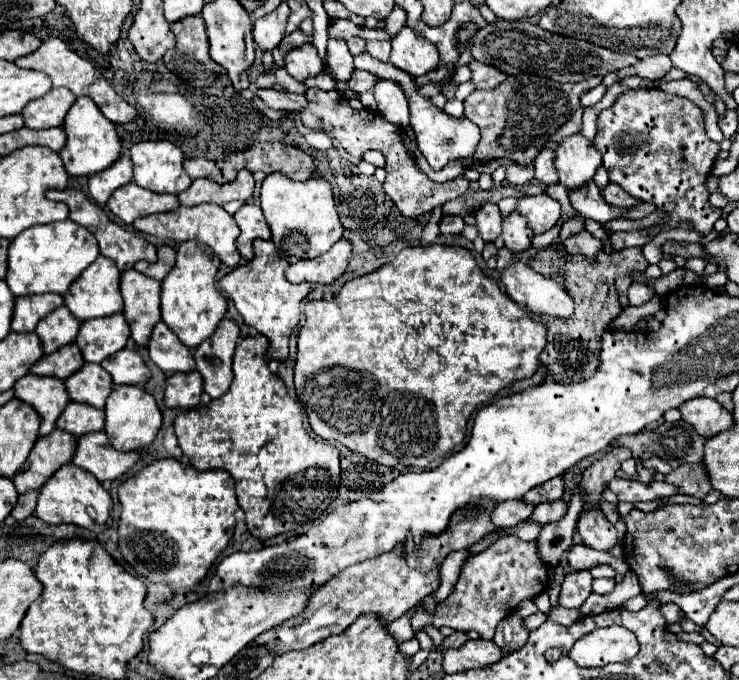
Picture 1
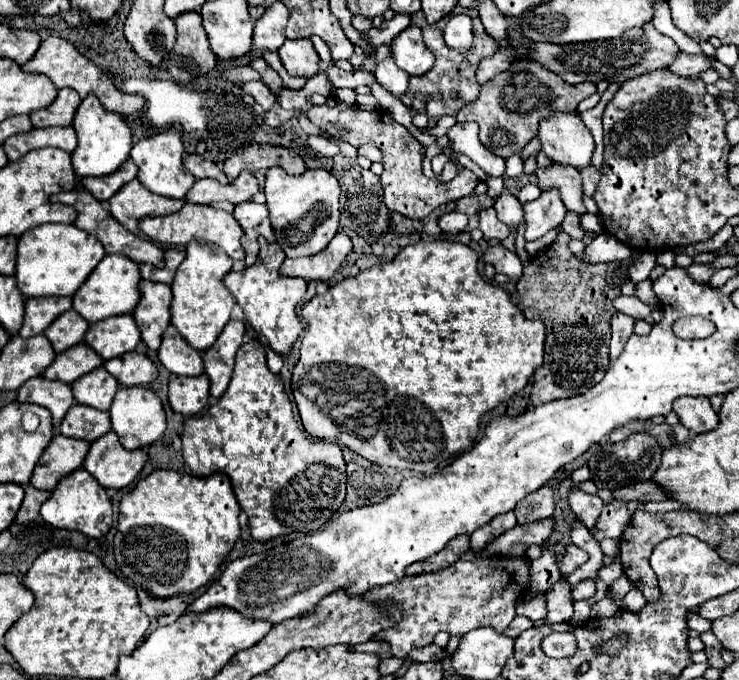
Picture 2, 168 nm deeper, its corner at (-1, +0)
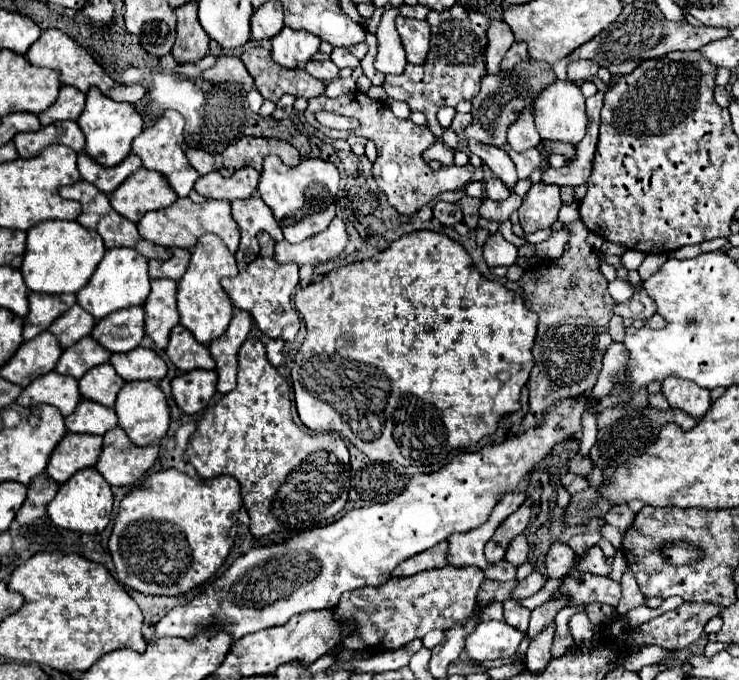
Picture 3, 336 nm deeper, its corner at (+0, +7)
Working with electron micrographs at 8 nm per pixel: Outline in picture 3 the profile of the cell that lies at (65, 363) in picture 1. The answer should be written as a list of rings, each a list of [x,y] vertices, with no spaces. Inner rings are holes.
[[[84,337],[62,353],[62,357],[56,365],[56,371],[62,375],[80,379],[86,371],[90,371],[96,365],[106,363],[110,357],[112,357],[112,353],[108,349],[104,349],[98,341],[94,341],[92,337]]]

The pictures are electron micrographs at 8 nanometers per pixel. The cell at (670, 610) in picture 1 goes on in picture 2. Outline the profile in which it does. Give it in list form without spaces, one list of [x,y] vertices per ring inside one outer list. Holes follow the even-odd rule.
[[[689,612],[687,614],[687,628],[695,630],[695,632],[705,632],[705,630],[711,628],[711,622],[705,620],[705,618],[701,618],[701,616],[697,616],[695,612]]]

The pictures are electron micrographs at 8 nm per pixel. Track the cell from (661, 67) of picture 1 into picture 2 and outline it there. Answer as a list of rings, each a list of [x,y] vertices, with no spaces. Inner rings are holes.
[[[683,54],[677,56],[677,60],[673,60],[673,64],[669,64],[669,72],[677,74],[677,76],[697,76],[699,72],[707,70],[709,68],[709,60],[703,58],[703,56],[689,56],[689,54]]]

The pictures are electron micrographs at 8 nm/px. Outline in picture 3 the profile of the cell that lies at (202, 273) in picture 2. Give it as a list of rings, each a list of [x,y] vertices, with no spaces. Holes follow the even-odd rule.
[[[212,233],[200,237],[196,247],[192,249],[192,259],[186,275],[178,283],[178,311],[180,323],[204,345],[210,345],[216,337],[220,337],[232,319],[232,301],[220,287],[222,277],[236,277],[238,265],[234,255],[228,251],[224,241]]]

